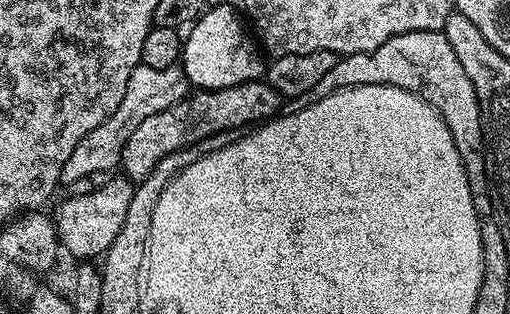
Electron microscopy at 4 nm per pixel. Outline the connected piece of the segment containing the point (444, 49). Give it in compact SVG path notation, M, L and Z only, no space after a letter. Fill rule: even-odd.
M439 30L407 32L399 36L391 36L391 40L379 44L379 48L369 52L355 52L338 57L331 72L328 72L323 80L319 80L301 97L288 99L288 109L290 111L301 110L336 90L367 84L403 88L427 100L427 104L431 104L441 113L442 120L451 132L451 140L455 140L455 148L459 148L459 156L463 160L463 168L471 184L475 212L479 216L492 215L493 199L490 197L490 187L487 185L485 141L481 131L479 100L475 96L471 76L463 72L463 64L459 64L459 56L455 56L451 44L447 44L445 33Z

